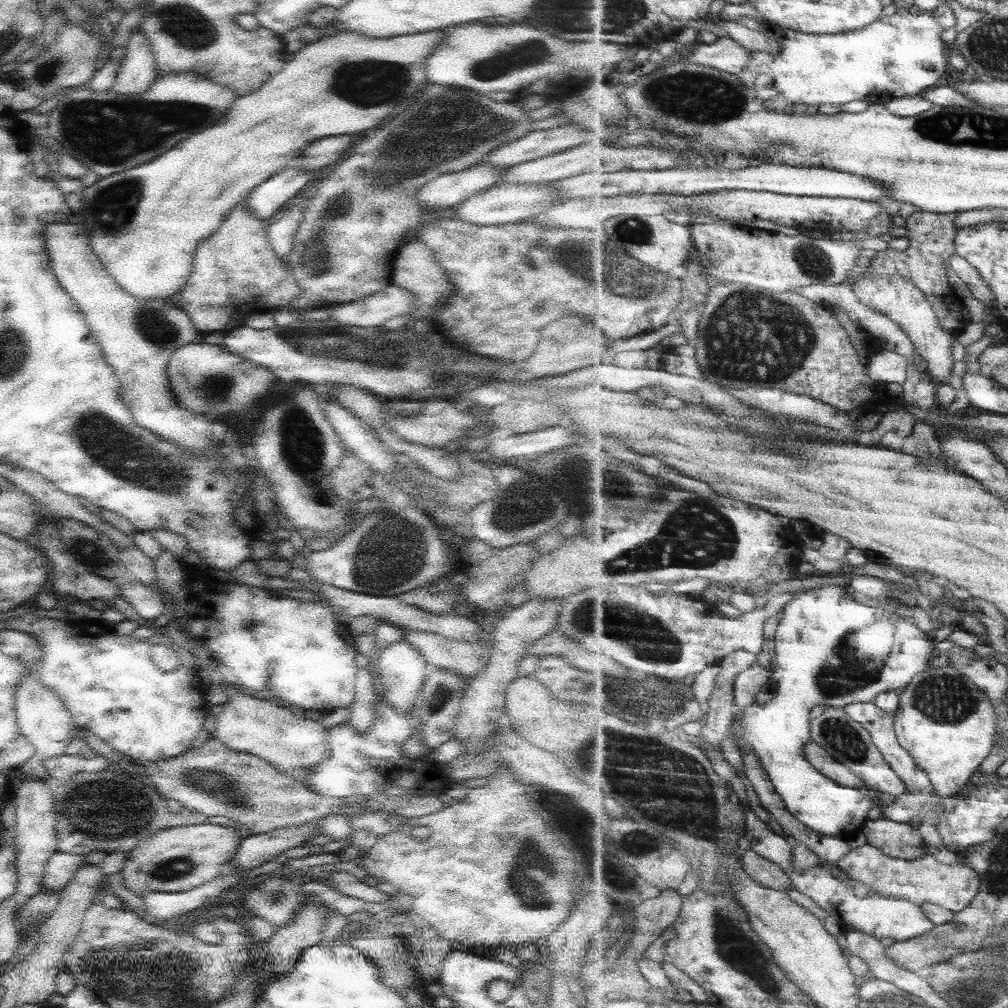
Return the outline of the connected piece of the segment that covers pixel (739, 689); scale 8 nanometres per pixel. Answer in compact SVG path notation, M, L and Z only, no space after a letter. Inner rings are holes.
M758 664L739 674L734 684L737 715L755 704L755 696L768 688L770 678L771 670Z

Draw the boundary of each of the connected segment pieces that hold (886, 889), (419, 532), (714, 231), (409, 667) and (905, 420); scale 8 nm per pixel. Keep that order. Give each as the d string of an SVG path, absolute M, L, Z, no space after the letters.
M871 844L854 848L840 861L838 868L847 873L853 881L870 886L879 896L908 900L916 906L934 904L954 913L961 912L971 904L979 894L982 882L980 875L967 864L941 864L935 855L930 853L915 860L903 860L891 857Z
M399 488L393 490L381 508L368 514L341 540L327 550L305 553L305 570L315 581L361 594L397 596L448 574L448 546L440 537L439 527L415 500Z
M699 223L691 225L695 248L700 256L700 263L704 266L710 288L715 285L735 282L747 284L749 287L759 287L763 290L775 292L791 292L810 284L841 284L853 266L858 264L857 258L862 250L851 240L833 240L811 238L801 232L798 235L788 236L776 231L761 230L737 224Z
M401 639L398 642L388 643L384 648L375 652L374 662L378 667L377 678L383 688L383 699L388 702L389 706L400 710L400 712L412 710L427 672L430 670L419 649Z
M891 410L882 414L882 419L871 430L873 446L883 446L883 448L901 448L903 439L909 437L915 426L913 414L902 410Z

